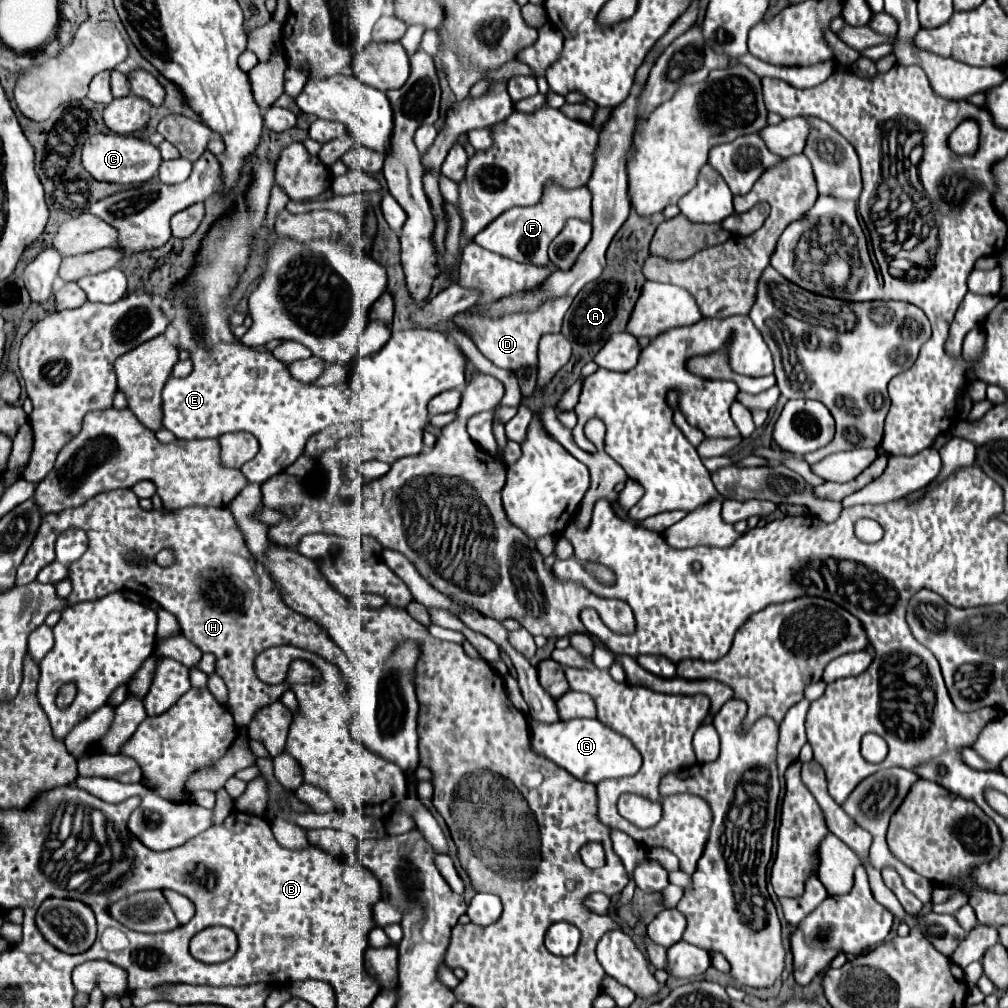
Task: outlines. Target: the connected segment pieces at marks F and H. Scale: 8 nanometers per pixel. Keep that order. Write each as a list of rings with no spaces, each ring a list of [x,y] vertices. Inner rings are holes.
[[[548,183],[548,187],[542,193],[542,201],[538,201],[532,207],[512,207],[504,211],[500,217],[496,217],[490,225],[486,225],[476,237],[474,243],[480,247],[504,255],[518,263],[532,263],[538,267],[548,265],[548,247],[552,239],[564,229],[568,219],[592,219],[592,193],[588,187],[580,189],[558,189],[554,183]]]
[[[132,489],[100,493],[82,507],[42,517],[38,535],[18,567],[16,585],[34,581],[38,571],[52,563],[54,543],[70,527],[84,529],[90,543],[88,551],[70,569],[74,589],[68,605],[92,601],[112,591],[132,591],[158,601],[166,611],[176,615],[188,641],[202,653],[216,655],[216,673],[228,687],[228,711],[232,711],[238,727],[246,727],[260,707],[278,701],[286,691],[282,683],[268,685],[256,675],[254,661],[268,647],[296,645],[322,655],[338,665],[344,675],[350,673],[352,665],[330,635],[316,621],[284,603],[276,581],[244,547],[244,539],[236,531],[228,507],[190,507],[162,513],[140,509]],[[164,547],[176,553],[172,567],[160,567],[154,561],[156,551]]]

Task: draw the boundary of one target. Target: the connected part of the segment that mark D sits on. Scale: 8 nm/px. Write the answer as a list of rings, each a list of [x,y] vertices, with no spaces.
[[[556,299],[556,301],[550,301],[532,313],[506,315],[500,319],[476,319],[476,323],[472,323],[472,327],[464,327],[464,329],[472,333],[472,339],[484,357],[488,357],[496,367],[504,367],[504,369],[514,371],[524,365],[536,365],[536,361],[538,361],[536,349],[538,349],[540,337],[546,333],[560,331],[564,313],[568,311],[570,303],[572,303],[572,299]]]

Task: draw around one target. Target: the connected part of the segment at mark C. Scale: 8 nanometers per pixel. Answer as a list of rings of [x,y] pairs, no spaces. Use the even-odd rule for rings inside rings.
[[[94,133],[82,145],[82,165],[98,181],[108,181],[118,185],[140,185],[140,183],[146,183],[158,171],[160,163],[162,163],[162,157],[158,147],[134,135]]]

